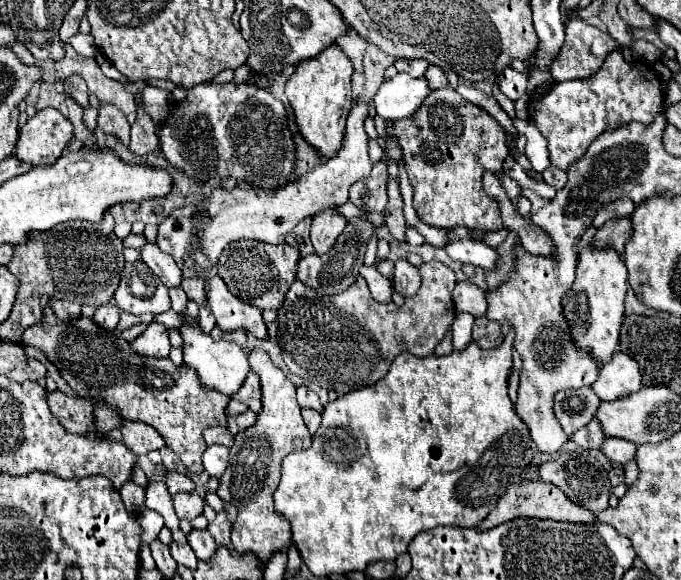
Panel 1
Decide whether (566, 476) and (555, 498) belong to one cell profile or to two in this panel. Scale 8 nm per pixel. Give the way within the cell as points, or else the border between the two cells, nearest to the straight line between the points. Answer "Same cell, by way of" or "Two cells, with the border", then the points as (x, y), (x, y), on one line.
Two cells, with the border (540, 480), (555, 485), (573, 503), (596, 514)

